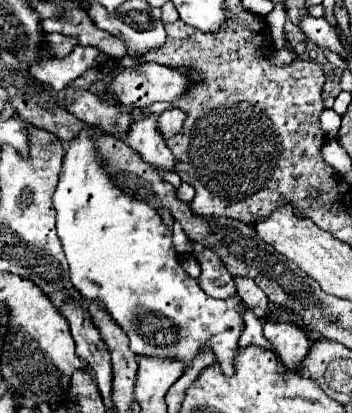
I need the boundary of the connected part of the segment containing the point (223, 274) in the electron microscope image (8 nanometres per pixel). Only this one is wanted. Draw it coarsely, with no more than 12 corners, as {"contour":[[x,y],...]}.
{"contour":[[196,243],[202,291],[236,295],[234,277],[210,249]]}

